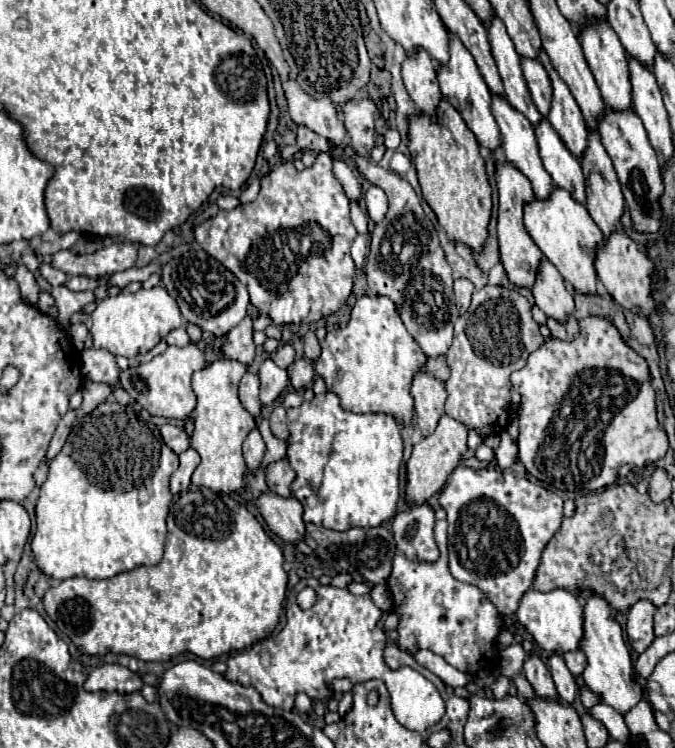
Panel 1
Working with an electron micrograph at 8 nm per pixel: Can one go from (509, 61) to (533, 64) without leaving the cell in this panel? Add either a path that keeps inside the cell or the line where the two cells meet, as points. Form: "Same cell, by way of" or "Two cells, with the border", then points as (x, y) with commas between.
Two cells, with the border (520, 57), (523, 77), (531, 94), (532, 102), (543, 117)

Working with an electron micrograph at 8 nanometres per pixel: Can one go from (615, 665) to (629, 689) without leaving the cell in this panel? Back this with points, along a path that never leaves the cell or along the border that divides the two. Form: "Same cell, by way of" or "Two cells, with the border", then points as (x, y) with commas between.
Same cell, by way of (621, 682)

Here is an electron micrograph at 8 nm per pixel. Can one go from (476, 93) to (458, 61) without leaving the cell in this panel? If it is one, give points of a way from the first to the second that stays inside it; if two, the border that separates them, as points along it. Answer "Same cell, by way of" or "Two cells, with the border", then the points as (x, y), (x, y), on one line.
Same cell, by way of (466, 68)

